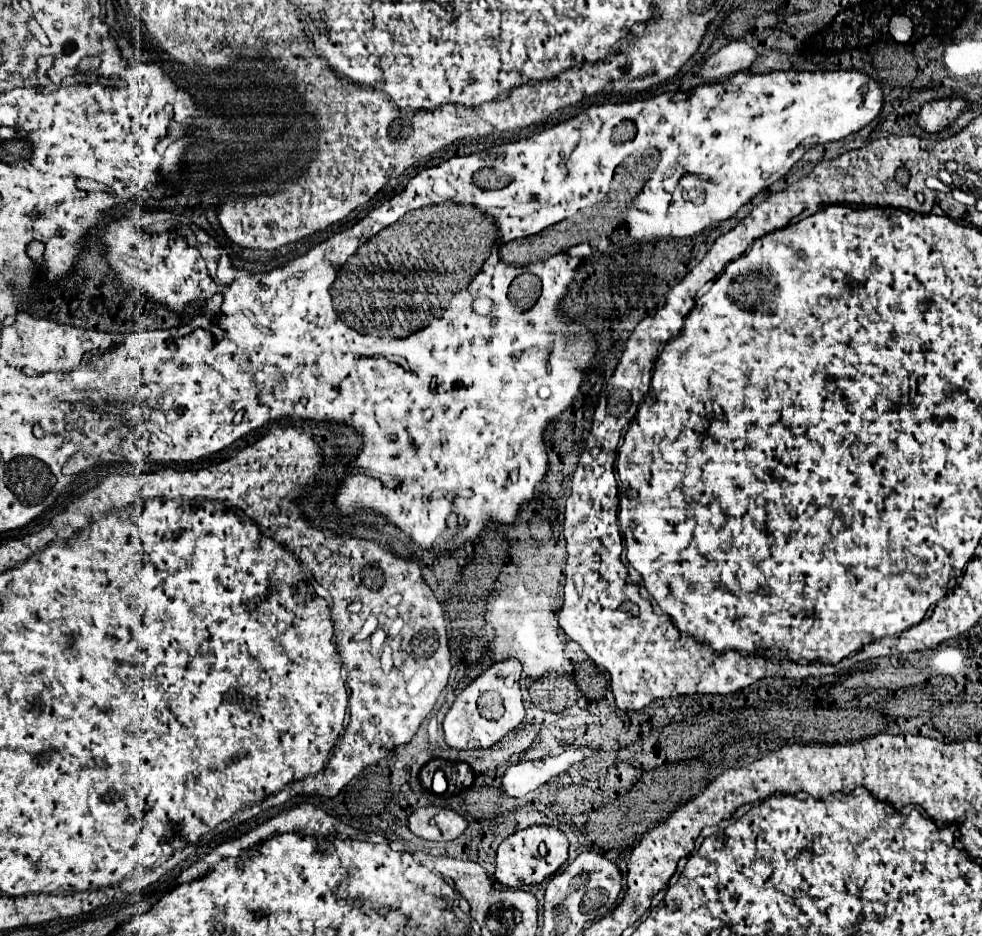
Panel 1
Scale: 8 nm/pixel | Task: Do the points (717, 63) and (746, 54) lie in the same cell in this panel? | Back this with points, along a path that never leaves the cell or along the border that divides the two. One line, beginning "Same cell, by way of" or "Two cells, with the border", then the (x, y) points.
Same cell, by way of (729, 57)

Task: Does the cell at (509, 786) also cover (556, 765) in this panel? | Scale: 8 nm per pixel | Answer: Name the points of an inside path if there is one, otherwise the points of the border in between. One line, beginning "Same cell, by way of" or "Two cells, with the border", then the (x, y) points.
Same cell, by way of (531, 773)

